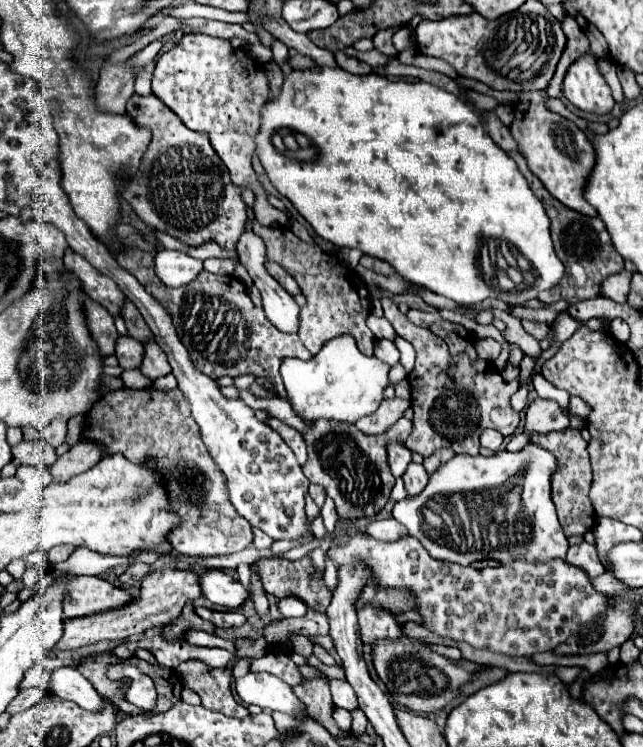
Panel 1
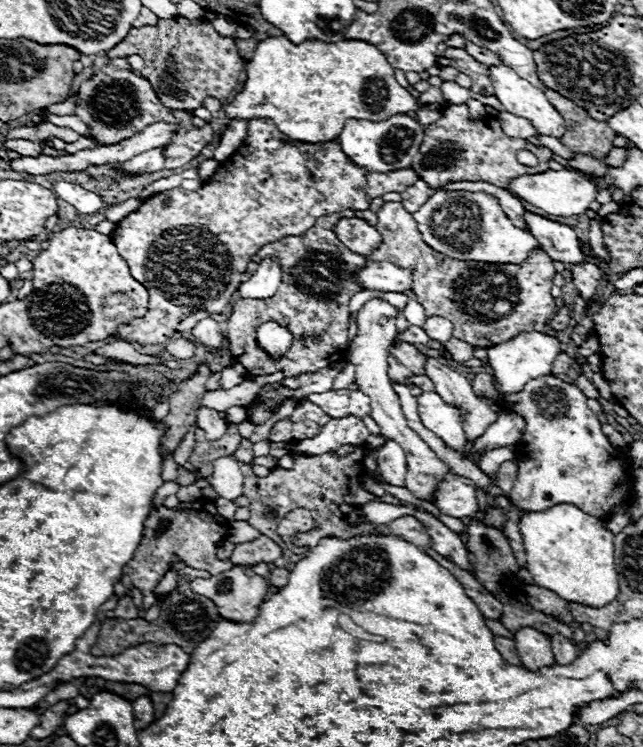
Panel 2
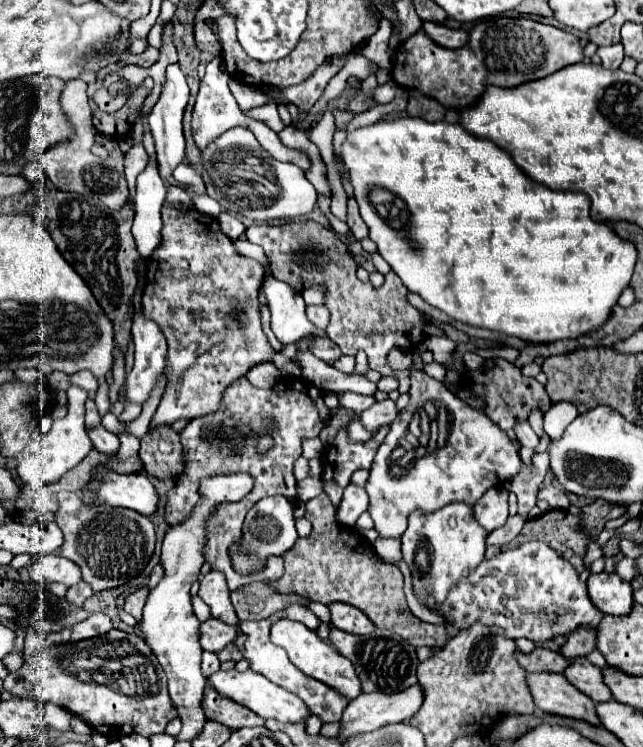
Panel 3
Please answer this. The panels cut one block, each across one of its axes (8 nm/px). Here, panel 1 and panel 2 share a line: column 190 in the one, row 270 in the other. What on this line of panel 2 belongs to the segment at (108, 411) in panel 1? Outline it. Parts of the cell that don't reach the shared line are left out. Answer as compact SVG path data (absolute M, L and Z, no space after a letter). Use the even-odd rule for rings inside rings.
M386 202L378 214L378 232L382 242L368 256L368 260L384 260L410 268L414 286L412 292L424 306L426 316L442 316L454 324L454 336L472 346L486 348L478 338L490 344L512 340L520 332L544 332L548 320L558 306L550 294L552 278L556 274L552 258L538 246L530 252L524 264L486 264L462 262L432 250L420 236L414 218L400 202Z

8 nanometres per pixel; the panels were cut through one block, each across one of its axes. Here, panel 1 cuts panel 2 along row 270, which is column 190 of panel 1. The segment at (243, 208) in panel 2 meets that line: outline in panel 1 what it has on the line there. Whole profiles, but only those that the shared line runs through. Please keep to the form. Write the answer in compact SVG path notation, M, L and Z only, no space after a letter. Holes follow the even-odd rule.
M134 94L126 104L126 114L132 116L138 126L152 130L152 142L142 156L138 172L122 190L124 200L130 202L146 224L188 242L190 246L216 242L220 248L236 250L236 240L244 232L248 220L240 196L242 188L232 184L230 174L210 146L208 136L186 128L164 102L154 98L154 94Z

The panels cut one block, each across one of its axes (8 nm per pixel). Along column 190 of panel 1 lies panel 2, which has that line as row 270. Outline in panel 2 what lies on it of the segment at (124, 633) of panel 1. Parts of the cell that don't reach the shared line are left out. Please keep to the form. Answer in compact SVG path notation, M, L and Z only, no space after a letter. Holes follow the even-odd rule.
M592 262L574 264L574 266L570 266L570 270L572 270L572 280L574 280L576 290L580 292L580 296L584 300L588 300L596 292L596 288L602 280L602 270Z

